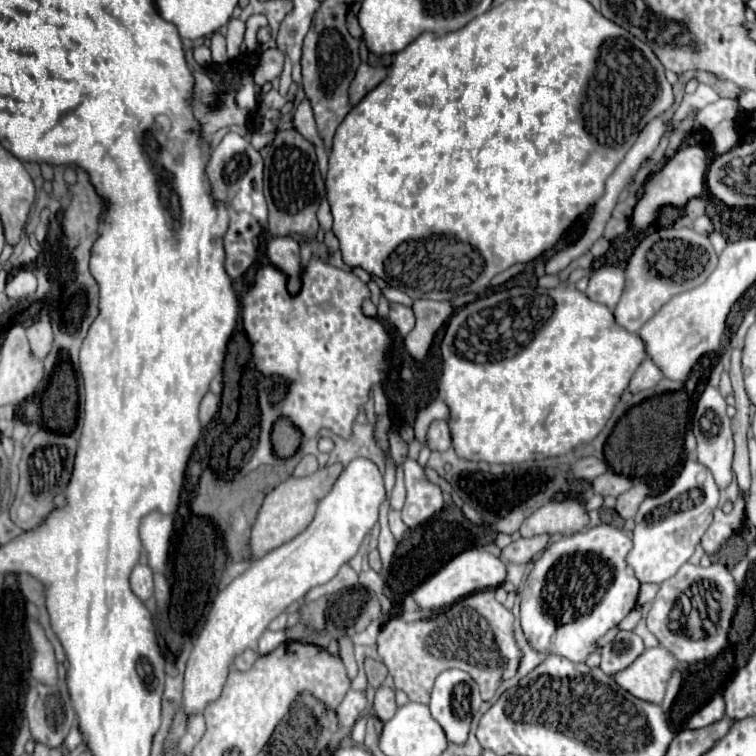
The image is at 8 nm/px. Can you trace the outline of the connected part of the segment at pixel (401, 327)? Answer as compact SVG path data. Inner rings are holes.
M392 305L388 319L390 319L390 323L398 329L398 333L400 333L402 337L406 337L406 335L410 333L410 329L414 329L414 311L412 311L410 307Z

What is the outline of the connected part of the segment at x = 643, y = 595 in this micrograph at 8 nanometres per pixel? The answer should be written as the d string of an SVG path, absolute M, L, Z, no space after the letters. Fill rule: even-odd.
M642 585L640 587L640 595L638 595L638 605L650 603L654 599L656 591L658 591L658 585Z

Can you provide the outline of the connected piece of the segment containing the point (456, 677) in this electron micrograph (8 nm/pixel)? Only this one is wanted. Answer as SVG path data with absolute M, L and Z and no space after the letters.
M448 669L448 671L444 671L444 673L440 673L436 677L436 683L434 683L434 689L432 689L432 699L430 699L430 705L428 707L430 707L432 717L444 729L448 743L464 745L466 739L468 739L472 715L478 711L480 703L482 703L482 699L480 699L476 681L466 671Z

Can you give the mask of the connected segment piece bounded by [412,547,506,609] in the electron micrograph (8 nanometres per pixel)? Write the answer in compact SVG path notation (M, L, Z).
M476 547L476 549L466 549L464 553L460 553L444 569L440 569L428 581L424 581L420 587L416 587L412 591L412 599L416 601L418 607L440 609L444 605L456 603L458 599L462 599L462 597L466 597L466 595L470 595L474 591L500 587L504 581L506 581L506 563L502 561L502 557L492 555L492 553Z

